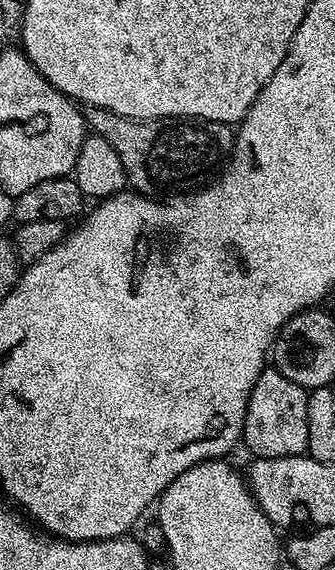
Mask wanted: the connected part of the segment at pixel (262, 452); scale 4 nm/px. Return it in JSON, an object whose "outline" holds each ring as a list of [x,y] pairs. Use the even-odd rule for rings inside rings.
{"outline":[[[272,365],[263,369],[250,394],[241,442],[246,443],[251,456],[259,459],[307,454],[307,388],[296,385],[296,381],[288,381],[288,377],[284,377],[284,373],[280,373]]]}

